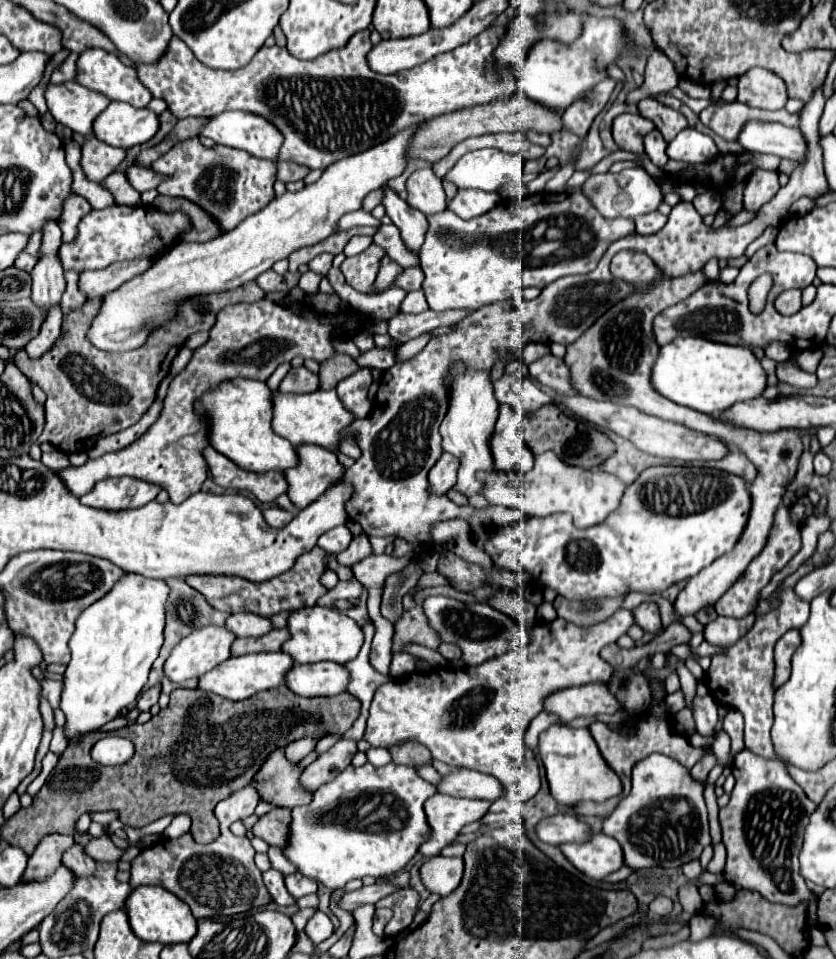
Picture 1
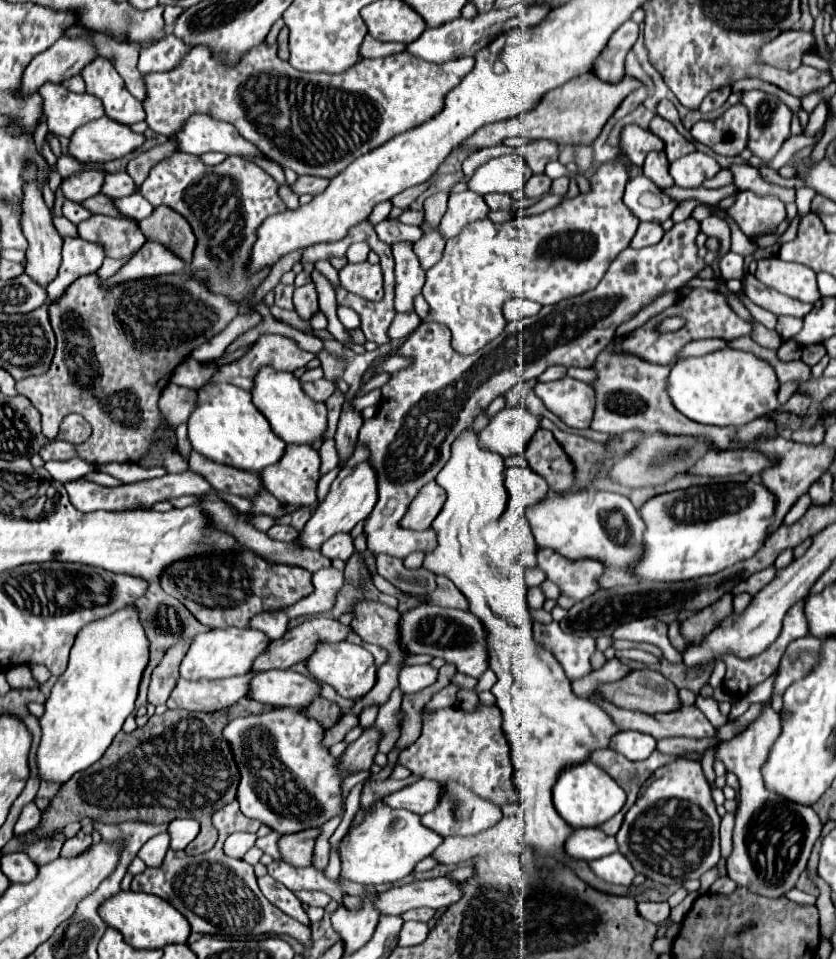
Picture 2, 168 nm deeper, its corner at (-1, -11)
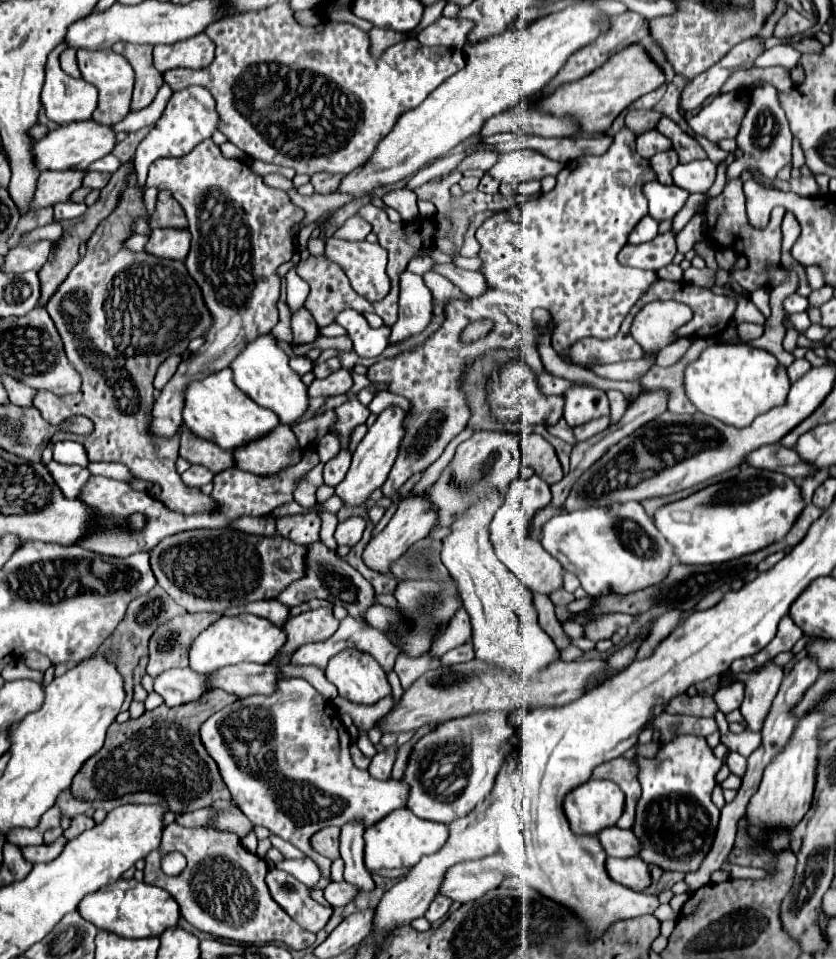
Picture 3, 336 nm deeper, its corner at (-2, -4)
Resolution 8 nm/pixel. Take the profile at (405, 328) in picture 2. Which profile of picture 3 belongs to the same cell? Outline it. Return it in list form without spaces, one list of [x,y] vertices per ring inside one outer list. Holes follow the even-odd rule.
[[[350,309],[338,313],[334,323],[342,325],[348,331],[354,351],[360,357],[378,357],[384,351],[388,337],[390,337],[390,327],[384,325],[380,329],[372,329],[360,313],[354,313]]]

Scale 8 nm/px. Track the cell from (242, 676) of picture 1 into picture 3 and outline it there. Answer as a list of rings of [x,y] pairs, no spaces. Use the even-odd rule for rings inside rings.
[[[168,669],[154,679],[154,691],[164,699],[168,707],[182,705],[186,701],[198,699],[210,687],[206,685],[204,675],[194,673],[192,669]]]

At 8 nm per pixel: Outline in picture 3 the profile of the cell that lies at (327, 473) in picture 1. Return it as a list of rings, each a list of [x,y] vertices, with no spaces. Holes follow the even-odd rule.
[[[282,423],[274,431],[266,433],[266,437],[258,437],[258,441],[250,441],[232,453],[238,469],[262,475],[270,475],[282,467],[294,465],[294,461],[302,457],[290,425]]]

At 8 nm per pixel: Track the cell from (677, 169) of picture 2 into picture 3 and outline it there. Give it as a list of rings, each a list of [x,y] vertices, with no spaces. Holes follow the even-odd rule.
[[[710,159],[690,161],[686,165],[678,165],[672,171],[674,185],[686,189],[688,193],[706,193],[716,179],[716,165]]]

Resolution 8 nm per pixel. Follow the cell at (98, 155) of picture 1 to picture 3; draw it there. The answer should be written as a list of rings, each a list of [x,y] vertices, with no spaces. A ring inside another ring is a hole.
[[[74,169],[42,171],[36,181],[36,191],[28,209],[38,211],[44,207],[54,207],[56,203],[68,201],[70,193],[82,185],[82,177],[84,173]]]

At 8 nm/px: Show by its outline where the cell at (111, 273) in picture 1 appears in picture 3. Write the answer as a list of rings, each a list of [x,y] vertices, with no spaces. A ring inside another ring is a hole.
[[[154,229],[146,243],[148,253],[166,259],[178,259],[178,261],[186,259],[188,249],[190,249],[188,229]]]

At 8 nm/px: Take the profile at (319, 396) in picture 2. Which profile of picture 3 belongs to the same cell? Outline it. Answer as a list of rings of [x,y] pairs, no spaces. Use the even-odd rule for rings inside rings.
[[[338,369],[326,379],[314,379],[308,393],[310,397],[332,397],[332,395],[346,395],[352,389],[354,381],[346,369]]]

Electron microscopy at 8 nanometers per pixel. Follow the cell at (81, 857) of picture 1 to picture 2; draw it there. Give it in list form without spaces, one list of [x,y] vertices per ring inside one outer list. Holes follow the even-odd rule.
[[[79,832],[77,836],[69,838],[65,844],[63,844],[63,850],[61,850],[61,856],[63,858],[73,858],[73,856],[81,856],[83,852],[87,852],[91,846],[91,836],[85,834],[85,832]]]

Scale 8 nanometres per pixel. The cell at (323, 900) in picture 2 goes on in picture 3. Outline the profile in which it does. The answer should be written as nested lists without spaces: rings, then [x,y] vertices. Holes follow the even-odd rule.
[[[340,881],[340,883],[330,883],[326,889],[324,889],[324,897],[326,901],[332,905],[332,907],[344,907],[348,905],[354,897],[358,895],[358,889],[346,881]]]

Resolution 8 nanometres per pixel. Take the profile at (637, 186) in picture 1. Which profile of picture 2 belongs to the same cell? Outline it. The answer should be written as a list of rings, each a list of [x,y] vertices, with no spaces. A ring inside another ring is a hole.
[[[637,176],[627,182],[623,202],[641,222],[659,222],[659,224],[665,222],[677,206],[673,198],[663,194],[645,176]]]

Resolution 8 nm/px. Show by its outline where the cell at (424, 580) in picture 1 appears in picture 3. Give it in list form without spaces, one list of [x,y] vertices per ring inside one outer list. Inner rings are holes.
[[[312,609],[296,617],[290,617],[284,623],[284,629],[286,629],[288,641],[282,647],[280,655],[294,653],[304,643],[328,639],[338,629],[338,619],[332,615],[332,609]]]

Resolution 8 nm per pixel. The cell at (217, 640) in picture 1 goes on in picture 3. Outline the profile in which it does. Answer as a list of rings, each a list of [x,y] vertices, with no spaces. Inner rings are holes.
[[[248,613],[238,615],[238,617],[220,617],[214,625],[202,631],[196,637],[194,645],[190,647],[190,669],[198,673],[208,673],[208,669],[220,669],[220,667],[234,665],[240,661],[266,665],[278,655],[284,643],[286,643],[284,627],[274,625],[264,617],[256,617]]]

